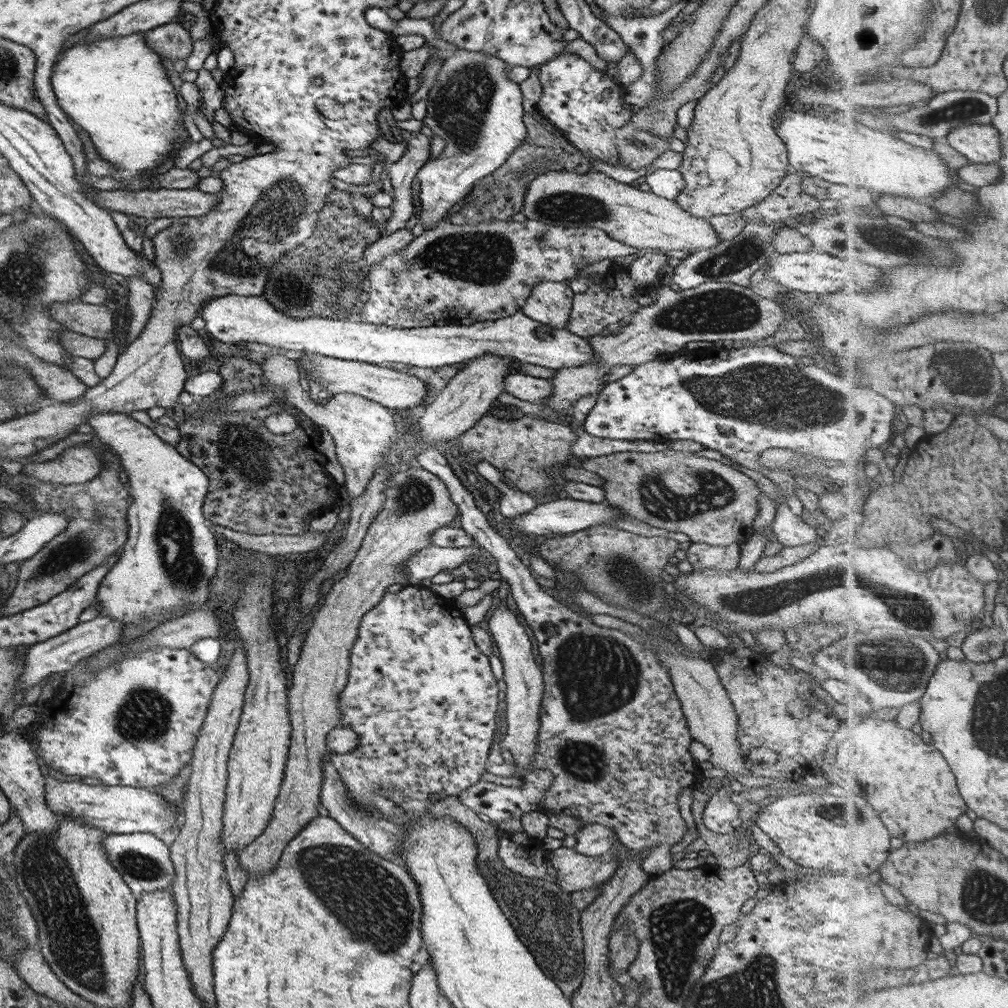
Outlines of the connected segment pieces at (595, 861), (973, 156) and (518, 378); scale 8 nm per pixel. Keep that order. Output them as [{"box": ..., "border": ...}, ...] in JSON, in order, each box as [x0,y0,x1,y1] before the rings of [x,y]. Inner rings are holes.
[{"box":[548,846,617,894],"border":[[[563,846],[550,851],[548,857],[557,872],[557,879],[551,882],[567,894],[603,884],[613,876],[617,860],[610,851],[600,855],[582,855]]]},{"box":[946,124,1004,163],"border":[[[992,124],[963,125],[951,131],[946,139],[953,149],[973,163],[995,163],[1004,156],[1003,138]]]},{"box":[504,371,551,404],"border":[[[511,371],[511,374],[504,378],[504,392],[520,401],[545,404],[545,400],[551,396],[551,383],[547,378],[538,378]]]}]

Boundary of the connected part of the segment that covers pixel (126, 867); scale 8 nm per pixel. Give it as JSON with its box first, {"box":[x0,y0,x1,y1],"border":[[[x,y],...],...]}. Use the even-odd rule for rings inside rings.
{"box":[102,832,174,896],"border":[[[149,832],[133,834],[105,833],[102,847],[121,879],[129,887],[134,896],[151,890],[170,888],[174,879],[174,868],[169,858],[169,849]]]}

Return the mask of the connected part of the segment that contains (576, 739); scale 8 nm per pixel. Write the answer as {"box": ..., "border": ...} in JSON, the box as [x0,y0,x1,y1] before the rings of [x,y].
{"box":[411,442,697,879],"border":[[[416,442],[411,446],[419,466],[435,474],[446,486],[451,502],[455,503],[461,516],[459,526],[479,548],[494,558],[501,580],[510,586],[517,612],[523,616],[523,622],[537,640],[543,690],[539,707],[540,725],[528,774],[533,770],[549,770],[553,776],[538,808],[549,814],[581,819],[583,826],[602,824],[624,847],[642,854],[640,867],[648,879],[671,869],[669,847],[679,843],[686,832],[677,796],[681,788],[694,786],[697,763],[688,752],[692,739],[666,666],[639,640],[616,629],[597,626],[589,616],[577,614],[543,593],[540,582],[531,577],[530,569],[516,557],[517,550],[489,527],[485,516],[475,506],[473,496],[461,485],[447,460],[433,446],[422,446]]]}

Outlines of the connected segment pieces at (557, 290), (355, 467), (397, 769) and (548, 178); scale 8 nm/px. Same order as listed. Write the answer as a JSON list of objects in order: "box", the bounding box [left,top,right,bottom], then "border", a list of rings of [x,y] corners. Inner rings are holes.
[{"box":[519,281,572,330],"border":[[[539,281],[519,311],[549,328],[567,330],[572,297],[572,291],[563,283]]]},{"box":[259,353,398,498],"border":[[[267,353],[263,362],[259,365],[261,373],[264,375],[265,381],[270,383],[272,386],[280,386],[285,391],[285,398],[283,401],[289,403],[291,406],[299,409],[307,418],[311,419],[312,423],[318,426],[322,426],[323,430],[327,430],[333,438],[335,444],[335,453],[337,454],[337,460],[343,469],[344,481],[342,486],[348,498],[357,498],[364,493],[366,484],[371,480],[373,471],[380,465],[382,458],[387,456],[389,448],[398,446],[396,436],[396,418],[395,413],[385,407],[381,407],[378,403],[366,400],[365,398],[349,393],[340,393],[331,396],[330,400],[323,404],[316,404],[313,402],[307,392],[304,392],[299,386],[299,377],[297,372],[296,361],[287,359],[281,354]]]},{"box":[327,586,497,823],"border":[[[403,586],[399,592],[387,592],[372,609],[365,611],[359,621],[357,638],[353,641],[349,651],[349,666],[344,689],[338,694],[338,711],[340,717],[338,726],[348,728],[357,735],[357,748],[349,754],[327,754],[328,762],[335,768],[341,779],[347,799],[361,811],[372,812],[374,816],[398,823],[407,821],[405,814],[417,818],[427,811],[427,804],[431,802],[431,794],[451,796],[469,788],[479,781],[479,777],[487,768],[487,753],[493,742],[493,730],[497,728],[495,721],[495,708],[497,708],[496,680],[489,669],[487,657],[475,646],[469,625],[463,619],[461,610],[453,599],[445,599],[432,593],[429,588],[422,586]]]},{"box":[520,170,721,255],"border":[[[546,170],[528,182],[522,203],[520,212],[529,220],[549,226],[599,229],[613,240],[637,249],[659,248],[668,255],[677,251],[694,253],[721,242],[707,219],[687,214],[673,199],[617,182],[599,171],[577,174]]]}]

